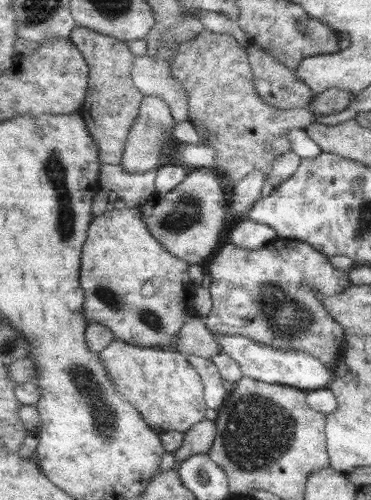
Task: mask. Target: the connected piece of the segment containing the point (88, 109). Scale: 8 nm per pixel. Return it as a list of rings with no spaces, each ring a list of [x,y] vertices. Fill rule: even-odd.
[[[74,27],[69,40],[80,50],[80,54],[84,55],[86,64],[90,67],[86,98],[78,112],[88,127],[88,133],[95,138],[96,145],[100,147],[100,161],[106,164],[120,164],[130,127],[144,98],[131,77],[132,66],[137,56],[132,54],[126,43],[86,27]]]

